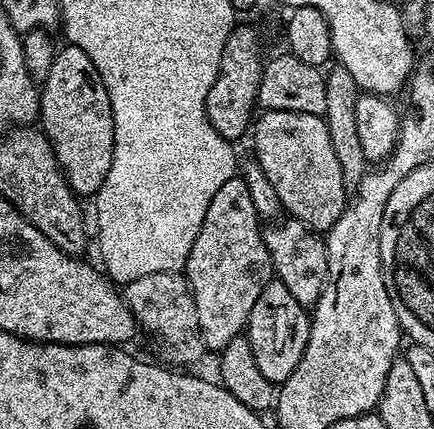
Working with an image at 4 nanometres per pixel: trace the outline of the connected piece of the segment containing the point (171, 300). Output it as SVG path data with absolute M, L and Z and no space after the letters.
M154 272L150 276L142 276L142 280L134 280L123 287L124 303L130 308L139 329L153 334L160 341L160 350L168 358L173 358L175 365L184 368L187 362L196 362L206 347L202 340L202 332L198 328L198 312L194 308L192 289L188 287L188 279L180 272Z

